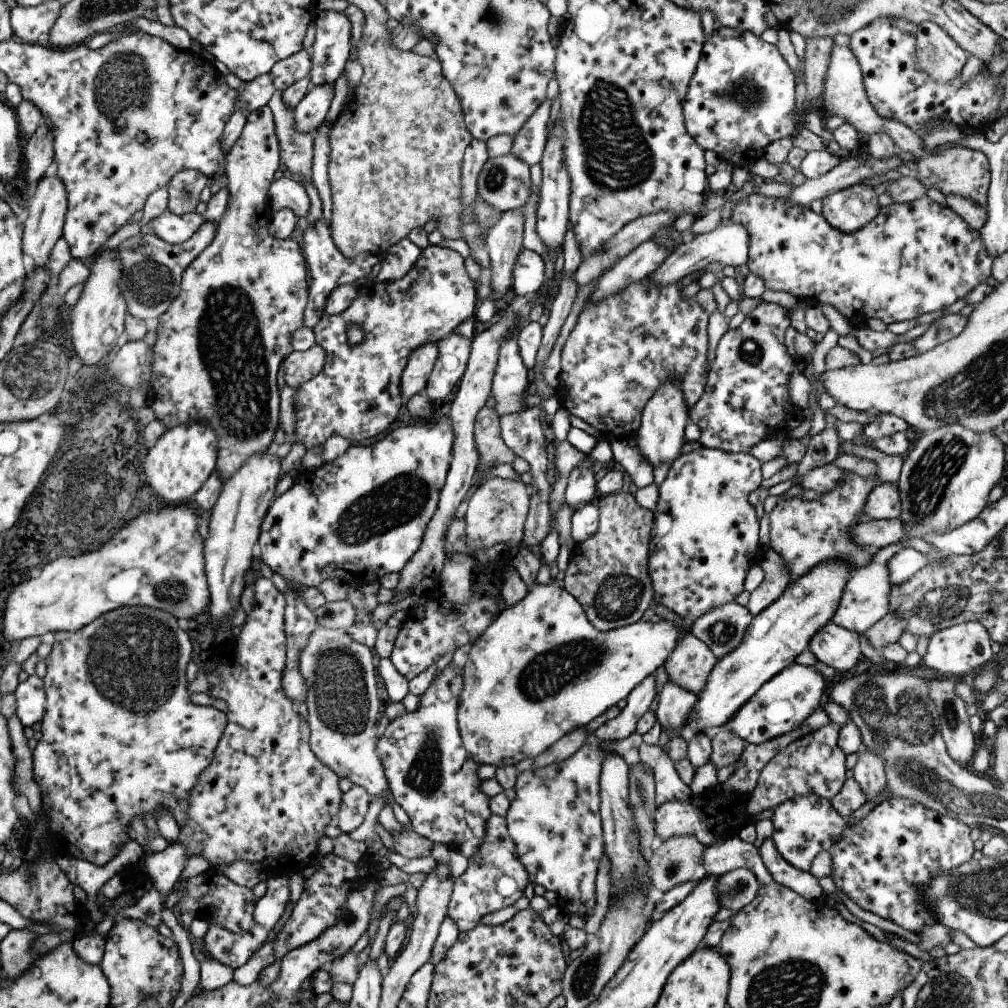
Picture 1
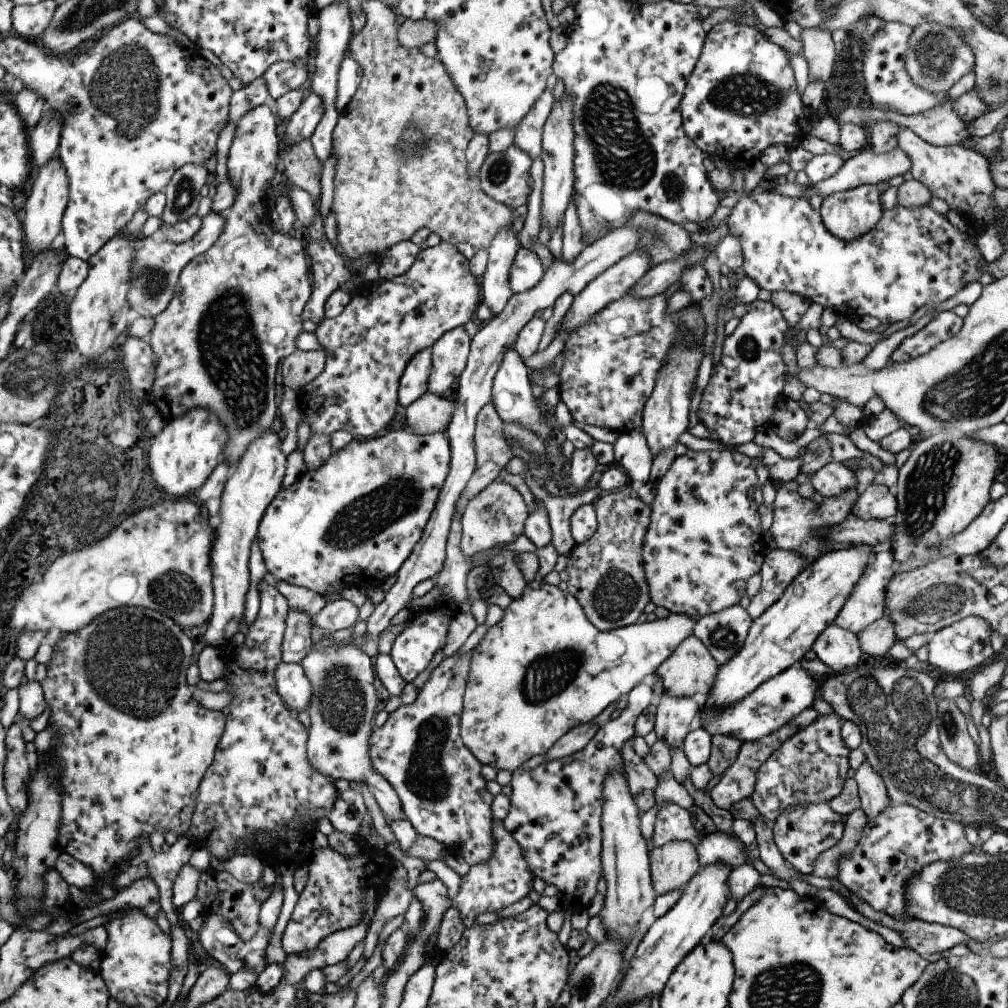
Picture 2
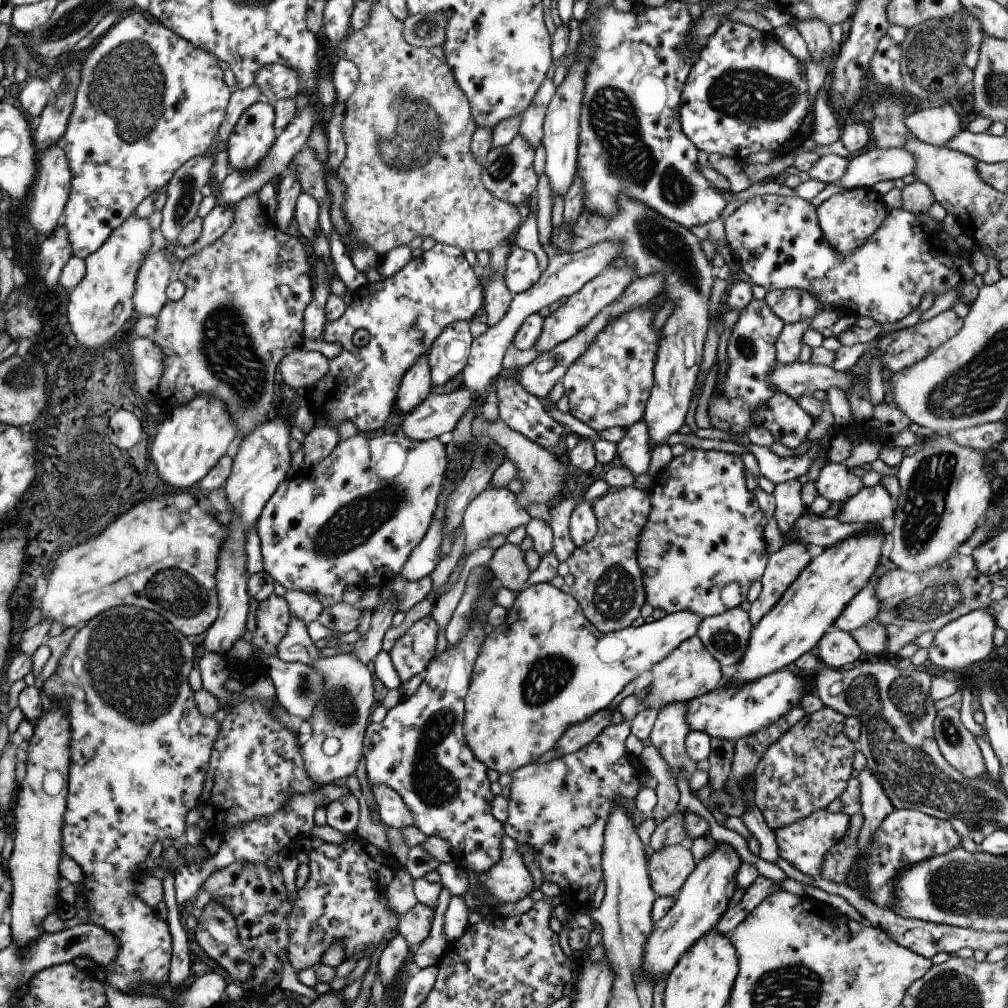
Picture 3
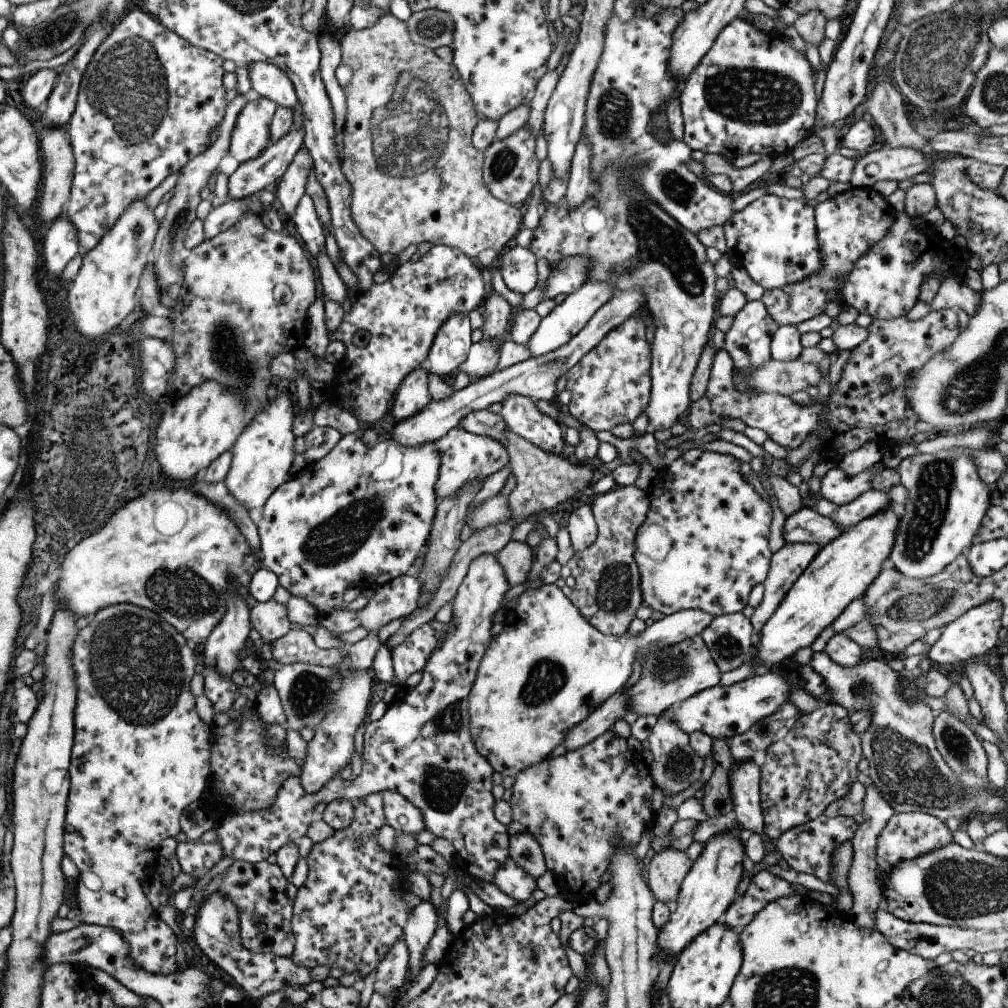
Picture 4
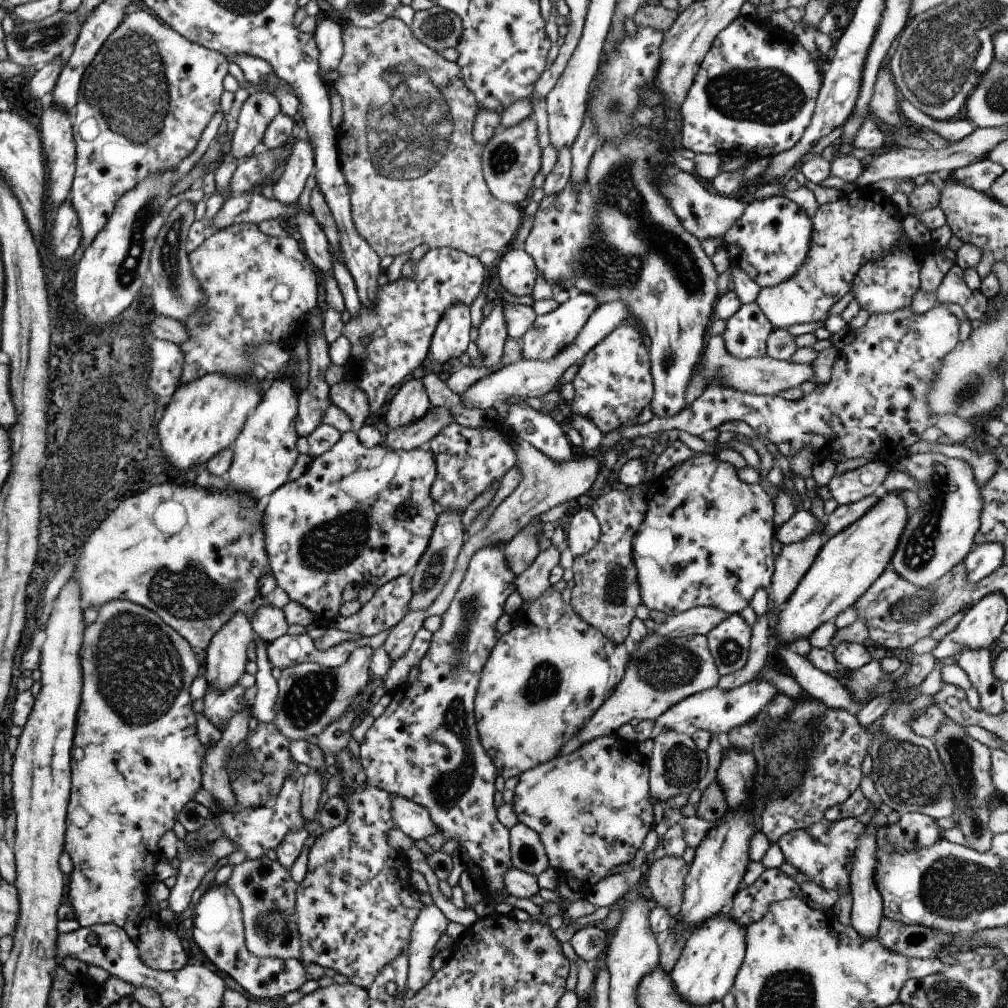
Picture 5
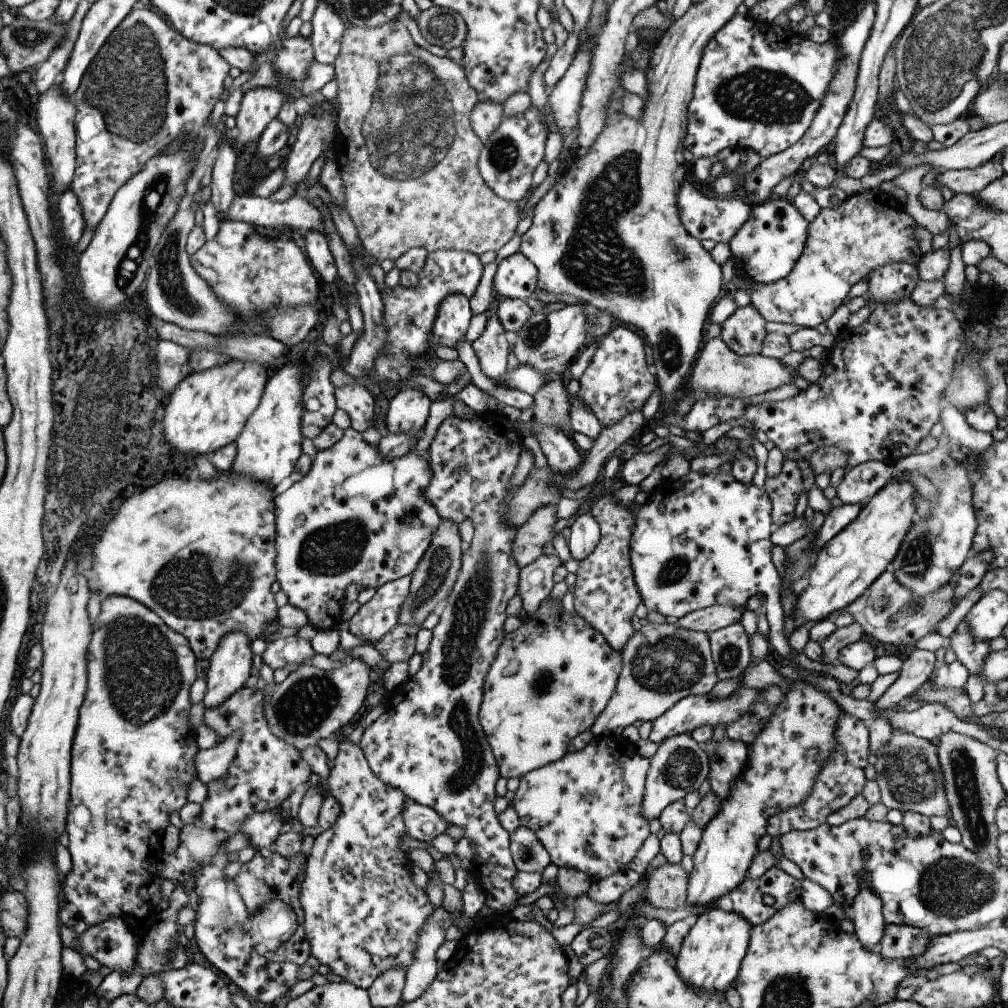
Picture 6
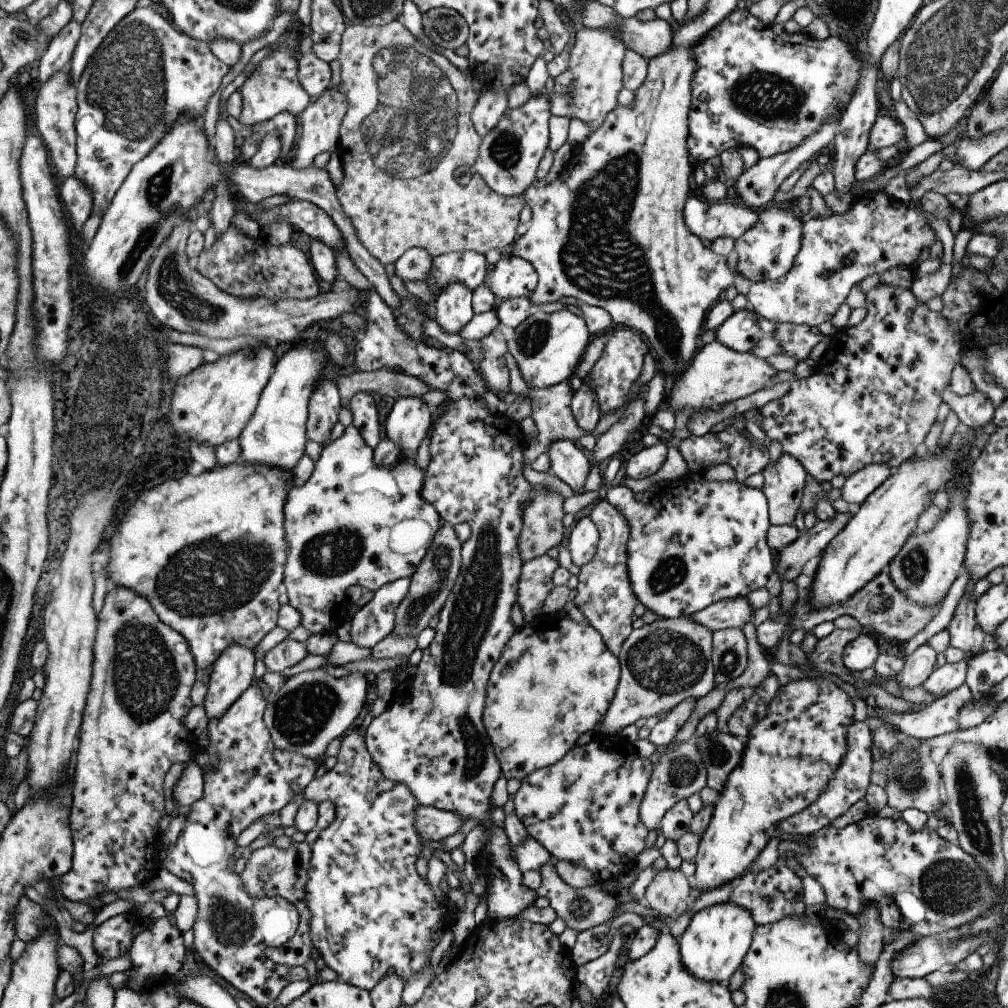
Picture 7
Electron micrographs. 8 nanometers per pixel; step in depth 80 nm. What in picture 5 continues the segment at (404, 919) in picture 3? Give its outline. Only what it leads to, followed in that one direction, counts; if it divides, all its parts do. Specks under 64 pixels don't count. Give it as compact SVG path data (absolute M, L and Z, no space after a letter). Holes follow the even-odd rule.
M424 905L409 932L409 946L407 946L408 970L406 973L406 996L412 996L428 984L432 978L431 958L433 948L439 934L445 932L448 921L441 910L434 905Z

